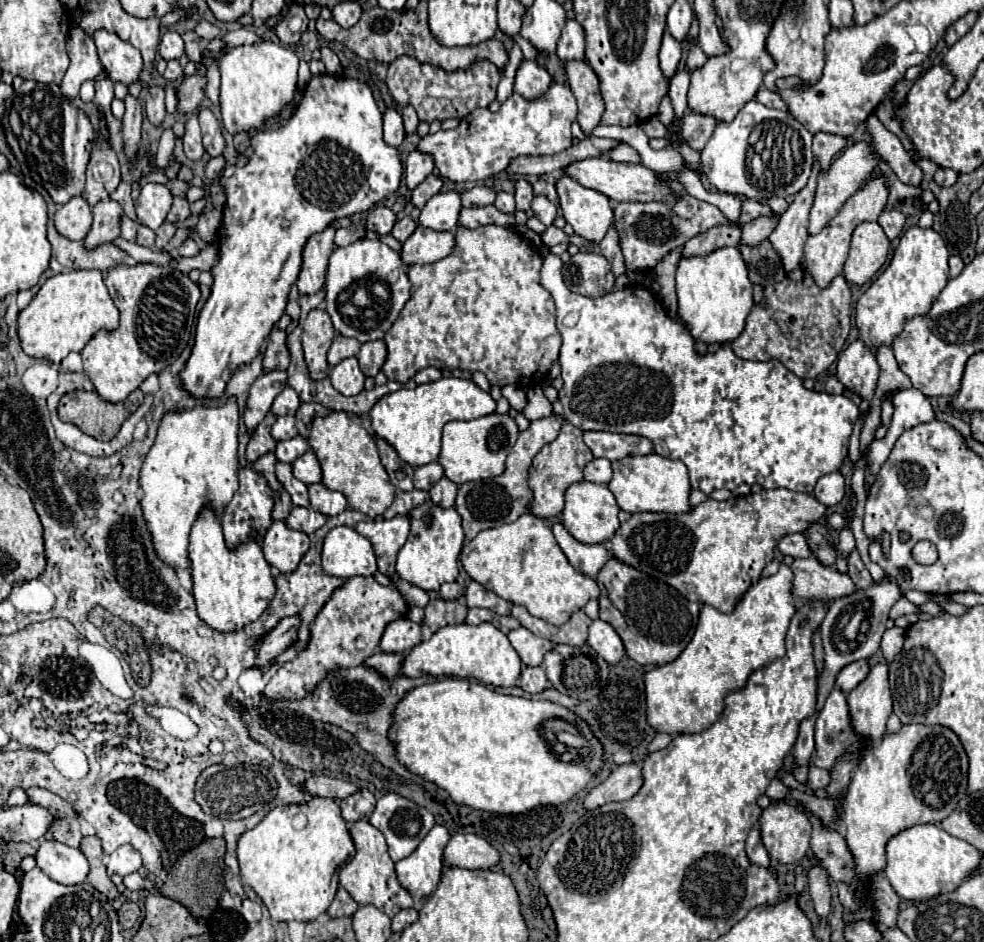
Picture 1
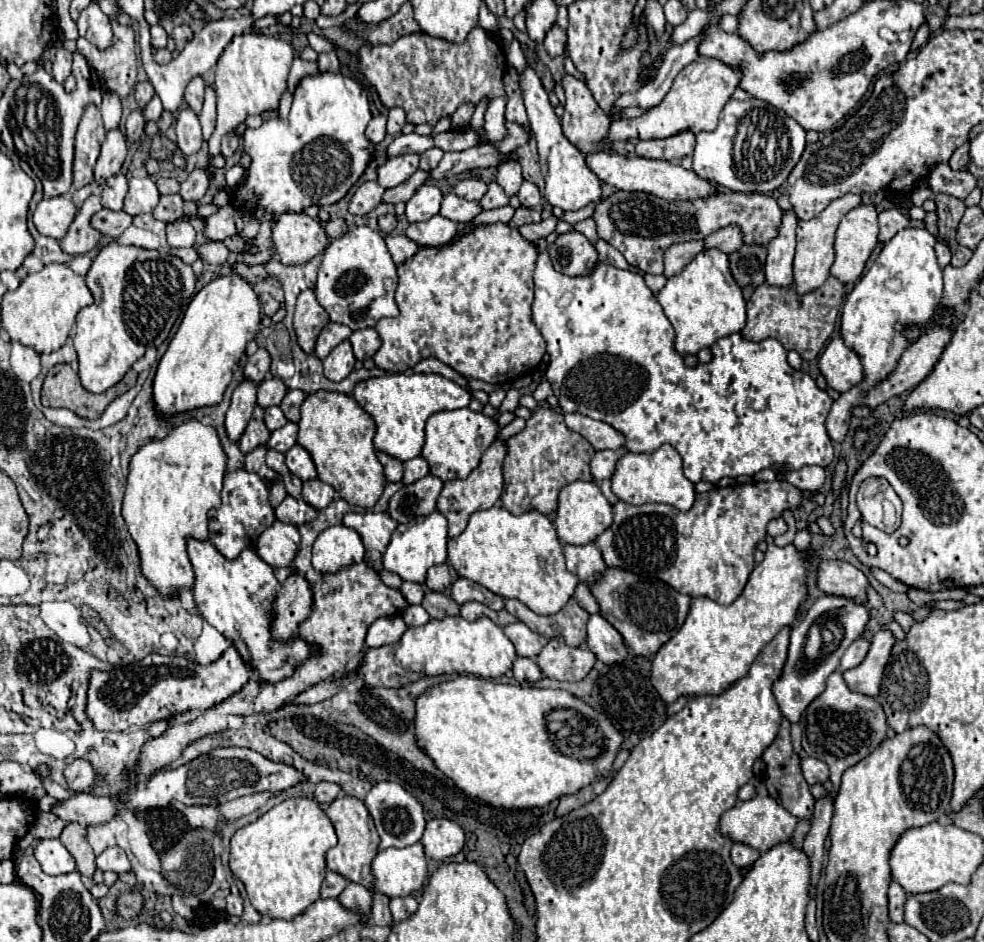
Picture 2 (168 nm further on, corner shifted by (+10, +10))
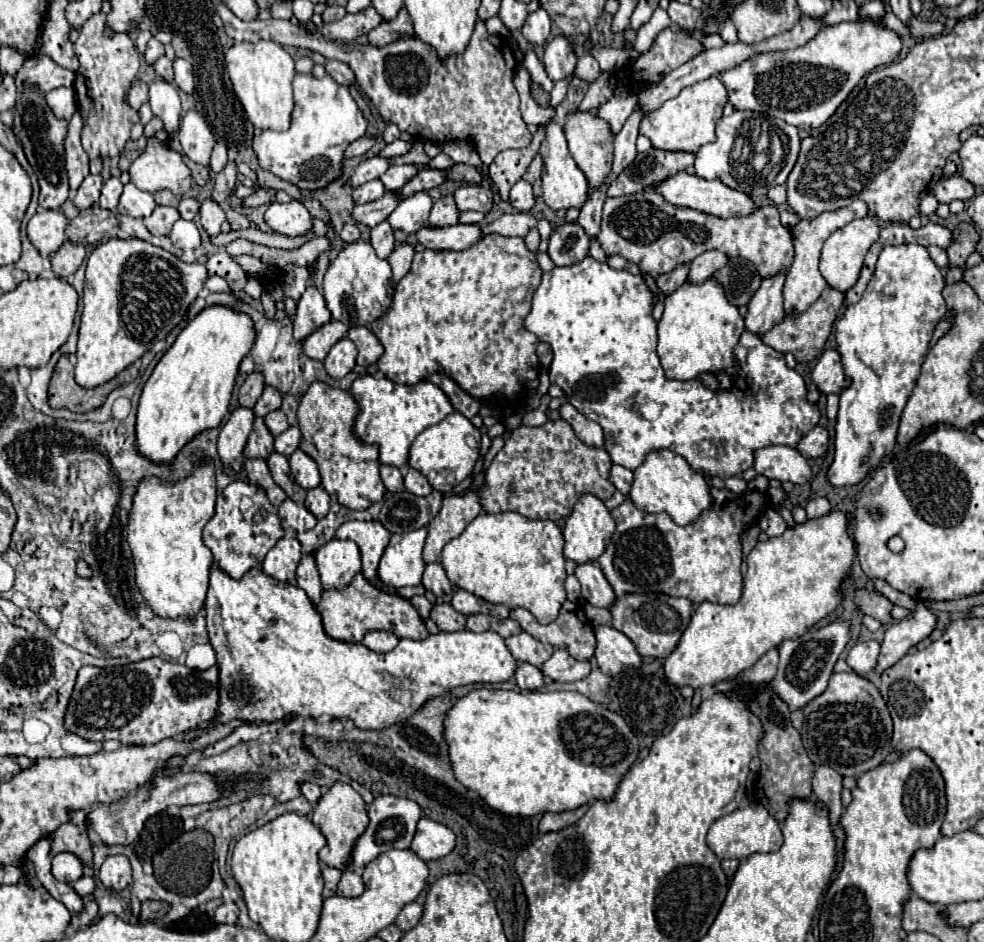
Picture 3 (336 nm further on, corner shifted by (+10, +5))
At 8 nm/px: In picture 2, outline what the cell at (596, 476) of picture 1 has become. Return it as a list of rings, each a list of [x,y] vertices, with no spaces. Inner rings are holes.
[[[613,450],[595,452],[595,456],[591,460],[591,476],[597,482],[601,482],[605,478],[611,478],[611,474],[615,470],[615,462],[617,462],[617,452],[613,452]]]

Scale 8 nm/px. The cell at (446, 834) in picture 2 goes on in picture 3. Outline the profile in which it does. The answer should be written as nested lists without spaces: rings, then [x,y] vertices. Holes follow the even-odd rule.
[[[423,817],[417,823],[417,833],[413,837],[411,843],[411,851],[423,859],[423,861],[431,861],[431,859],[441,859],[445,857],[451,849],[455,847],[455,835],[449,827],[435,823],[427,817]]]

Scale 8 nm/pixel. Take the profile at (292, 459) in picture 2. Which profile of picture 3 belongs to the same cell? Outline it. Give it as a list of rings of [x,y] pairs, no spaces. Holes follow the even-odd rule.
[[[297,449],[297,451],[289,457],[289,465],[291,465],[291,475],[293,475],[293,479],[295,479],[303,489],[315,489],[315,487],[321,483],[317,463],[315,463],[307,453],[303,453],[301,449]]]

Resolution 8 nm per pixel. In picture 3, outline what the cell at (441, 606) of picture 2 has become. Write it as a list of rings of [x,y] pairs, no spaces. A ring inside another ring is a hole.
[[[437,603],[437,605],[433,605],[431,619],[437,623],[437,627],[441,631],[463,631],[463,629],[467,629],[465,627],[467,619],[459,611],[455,611],[449,603]]]

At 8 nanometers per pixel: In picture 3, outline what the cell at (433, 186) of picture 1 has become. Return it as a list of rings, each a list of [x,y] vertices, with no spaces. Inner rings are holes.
[[[387,191],[383,195],[383,199],[377,199],[377,201],[371,201],[371,203],[363,203],[363,205],[355,205],[353,207],[353,213],[351,217],[357,221],[357,223],[363,223],[367,227],[375,227],[379,225],[383,219],[389,217],[389,213],[399,205],[399,199],[395,197],[395,193]]]

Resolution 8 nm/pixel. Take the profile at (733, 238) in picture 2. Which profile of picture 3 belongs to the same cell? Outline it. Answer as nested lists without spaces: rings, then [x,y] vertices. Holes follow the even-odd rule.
[[[705,251],[703,255],[695,257],[689,265],[689,275],[687,281],[693,285],[705,283],[709,277],[713,277],[713,273],[723,267],[723,263],[727,263],[727,255],[723,255],[721,251]]]

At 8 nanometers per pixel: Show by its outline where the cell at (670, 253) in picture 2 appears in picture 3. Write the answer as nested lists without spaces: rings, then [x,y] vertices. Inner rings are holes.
[[[679,265],[679,267],[675,267],[675,271],[657,277],[657,289],[659,289],[663,295],[671,295],[673,291],[677,291],[677,289],[685,283],[687,271],[689,271],[687,265]]]

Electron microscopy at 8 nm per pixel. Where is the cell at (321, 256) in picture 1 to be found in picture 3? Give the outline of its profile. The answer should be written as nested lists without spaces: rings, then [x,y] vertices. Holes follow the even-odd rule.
[[[301,201],[271,203],[265,211],[265,221],[273,231],[283,235],[303,235],[311,229],[311,215]]]

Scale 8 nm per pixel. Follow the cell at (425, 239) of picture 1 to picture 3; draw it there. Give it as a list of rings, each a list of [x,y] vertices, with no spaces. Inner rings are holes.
[[[461,223],[451,227],[423,227],[417,233],[417,239],[425,249],[465,251],[483,239],[483,231],[481,225],[461,225]]]

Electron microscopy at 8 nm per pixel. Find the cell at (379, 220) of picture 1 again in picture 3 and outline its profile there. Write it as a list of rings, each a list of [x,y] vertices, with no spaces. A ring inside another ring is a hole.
[[[379,179],[375,181],[369,181],[369,183],[363,183],[359,185],[355,191],[353,191],[353,201],[355,203],[369,203],[369,201],[377,201],[385,195],[385,187]]]

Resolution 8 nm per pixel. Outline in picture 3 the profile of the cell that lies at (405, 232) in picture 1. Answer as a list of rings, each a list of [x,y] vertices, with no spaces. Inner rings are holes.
[[[387,221],[371,229],[371,245],[379,259],[387,259],[391,255],[391,251],[395,249],[395,239],[393,239],[393,229]]]

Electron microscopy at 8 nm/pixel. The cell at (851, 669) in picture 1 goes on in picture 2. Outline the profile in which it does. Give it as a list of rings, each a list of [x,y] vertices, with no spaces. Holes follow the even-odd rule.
[[[859,638],[859,640],[855,640],[855,642],[853,642],[853,644],[847,648],[845,656],[841,658],[839,672],[845,672],[845,670],[849,670],[849,668],[855,668],[857,664],[861,664],[861,662],[863,662],[863,658],[867,656],[867,650],[869,650],[869,642],[867,642],[865,638]]]

